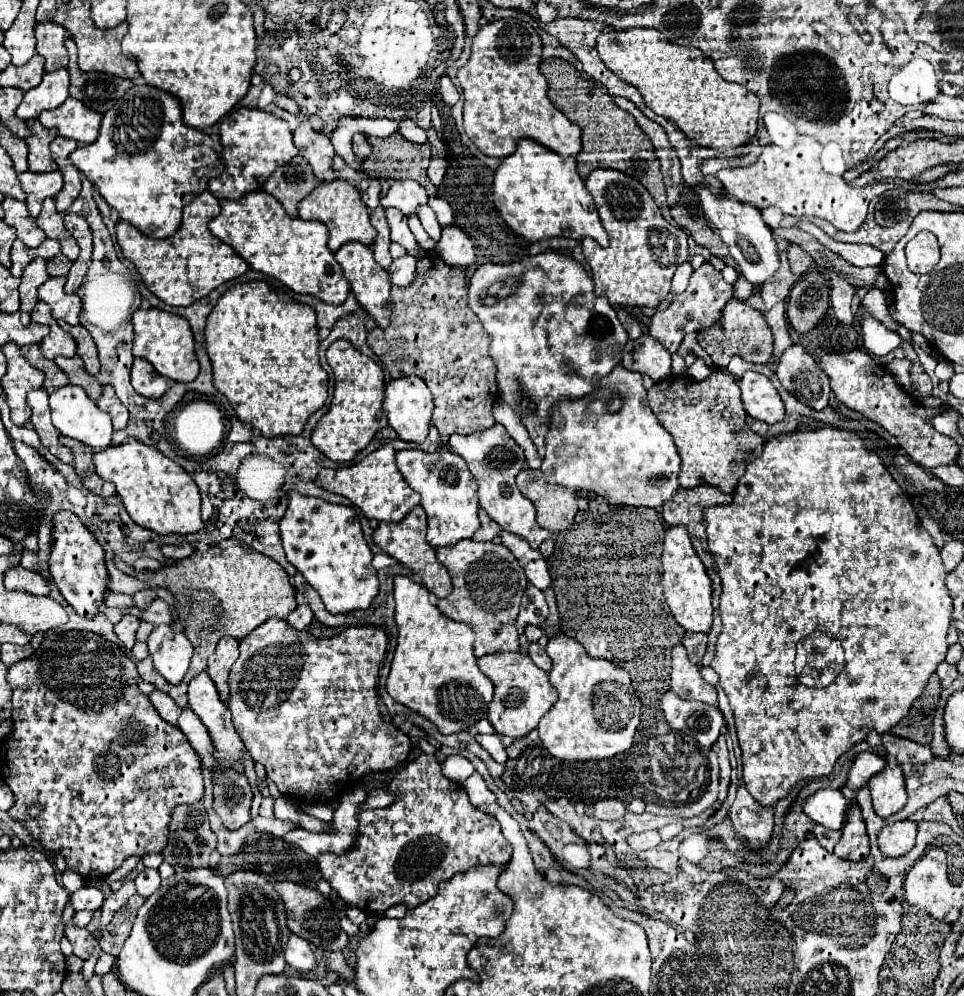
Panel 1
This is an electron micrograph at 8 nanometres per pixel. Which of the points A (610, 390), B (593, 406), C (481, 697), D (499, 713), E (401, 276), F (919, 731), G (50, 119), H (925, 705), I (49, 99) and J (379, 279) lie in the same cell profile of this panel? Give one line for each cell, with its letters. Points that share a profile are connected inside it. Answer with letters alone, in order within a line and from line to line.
A B
C
D
E
F H
G
I
J

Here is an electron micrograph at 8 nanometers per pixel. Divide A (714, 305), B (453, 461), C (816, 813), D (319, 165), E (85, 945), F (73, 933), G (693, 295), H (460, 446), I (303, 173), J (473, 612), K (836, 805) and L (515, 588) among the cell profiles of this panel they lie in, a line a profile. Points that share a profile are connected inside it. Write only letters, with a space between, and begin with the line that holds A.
A G
B
C K
D
E F
H
I
J L

